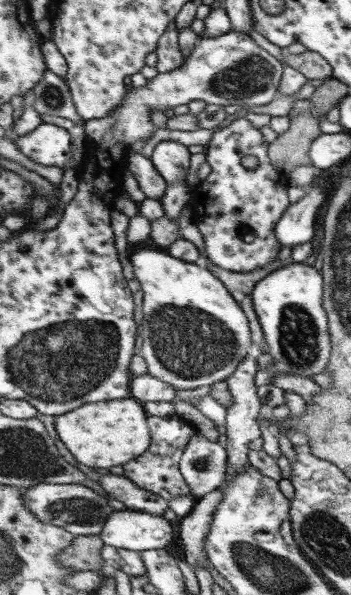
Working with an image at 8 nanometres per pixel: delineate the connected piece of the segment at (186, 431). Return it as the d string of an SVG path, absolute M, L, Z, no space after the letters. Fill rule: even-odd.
M151 416L149 418L149 428L151 428L151 436L153 436L151 438L151 448L143 456L139 456L137 460L127 462L123 474L135 482L137 486L159 494L168 501L183 495L195 497L182 475L180 462L187 444L190 443L192 436L199 433L198 430L190 422L176 416Z

